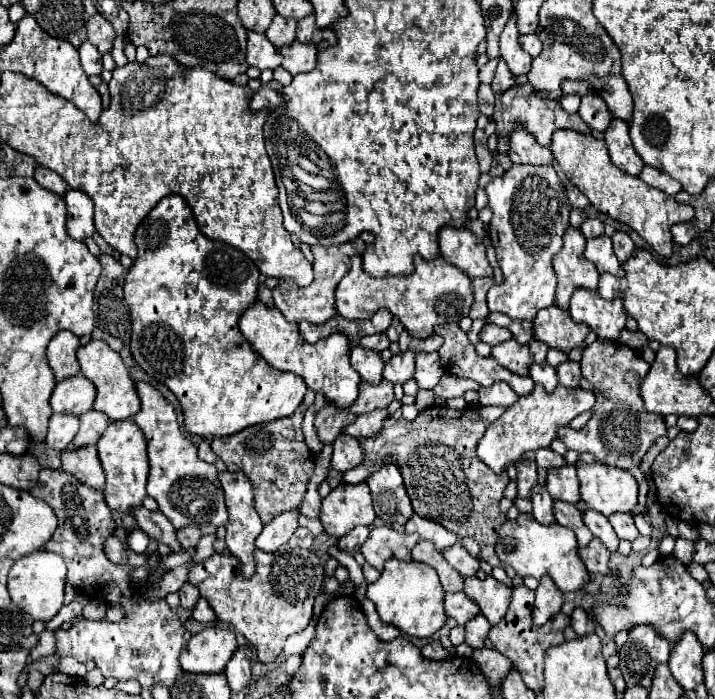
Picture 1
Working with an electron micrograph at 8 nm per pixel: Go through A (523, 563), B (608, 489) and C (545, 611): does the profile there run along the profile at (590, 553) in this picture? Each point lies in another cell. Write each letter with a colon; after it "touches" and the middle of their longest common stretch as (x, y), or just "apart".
A: touches (583, 564)
B: apart
C: apart

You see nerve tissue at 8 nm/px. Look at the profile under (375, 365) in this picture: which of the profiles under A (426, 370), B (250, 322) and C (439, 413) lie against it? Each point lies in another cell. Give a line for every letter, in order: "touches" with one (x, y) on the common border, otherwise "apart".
A: apart
B: touches (351, 364)
C: apart

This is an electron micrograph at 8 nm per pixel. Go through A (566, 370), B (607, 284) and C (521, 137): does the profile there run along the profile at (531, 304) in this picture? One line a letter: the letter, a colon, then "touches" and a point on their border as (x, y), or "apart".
A: apart
B: apart
C: touches (532, 165)

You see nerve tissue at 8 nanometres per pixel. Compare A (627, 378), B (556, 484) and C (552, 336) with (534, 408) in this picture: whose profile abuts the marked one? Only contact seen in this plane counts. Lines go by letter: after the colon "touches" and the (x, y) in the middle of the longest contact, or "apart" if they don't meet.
A: touches (595, 400)
B: apart
C: apart

